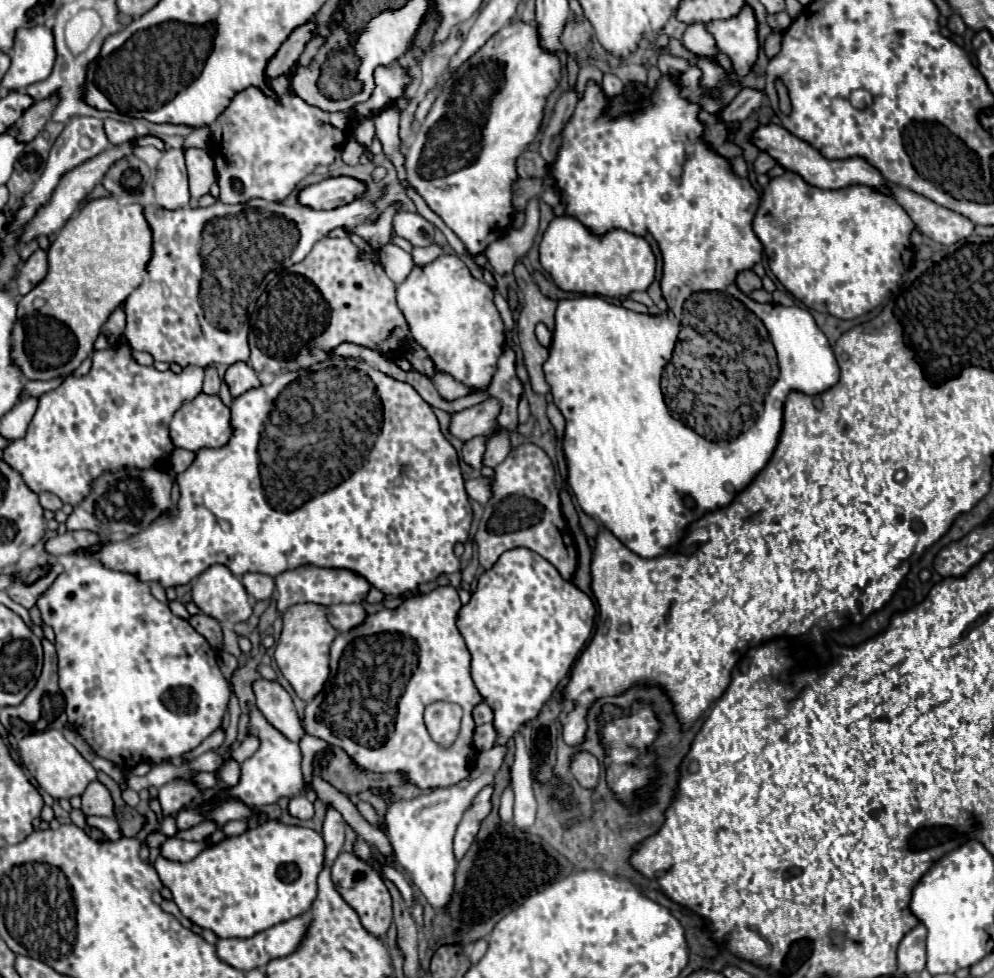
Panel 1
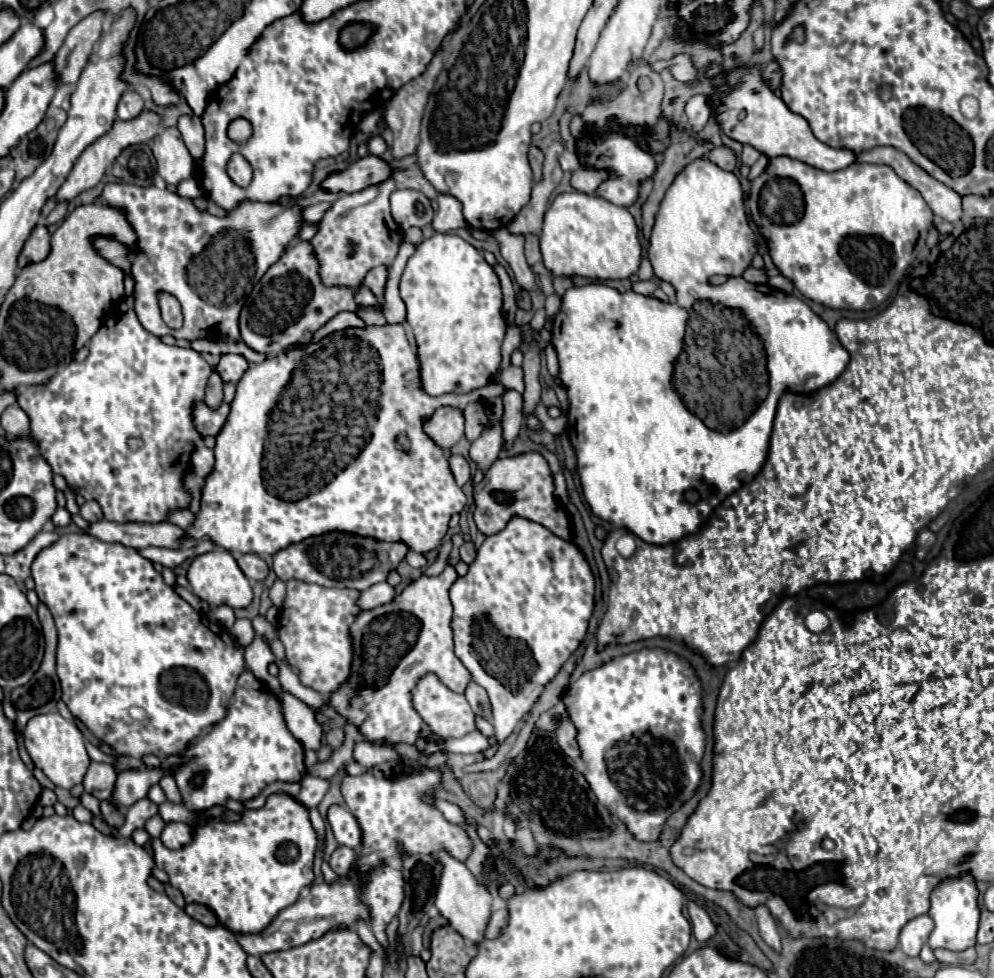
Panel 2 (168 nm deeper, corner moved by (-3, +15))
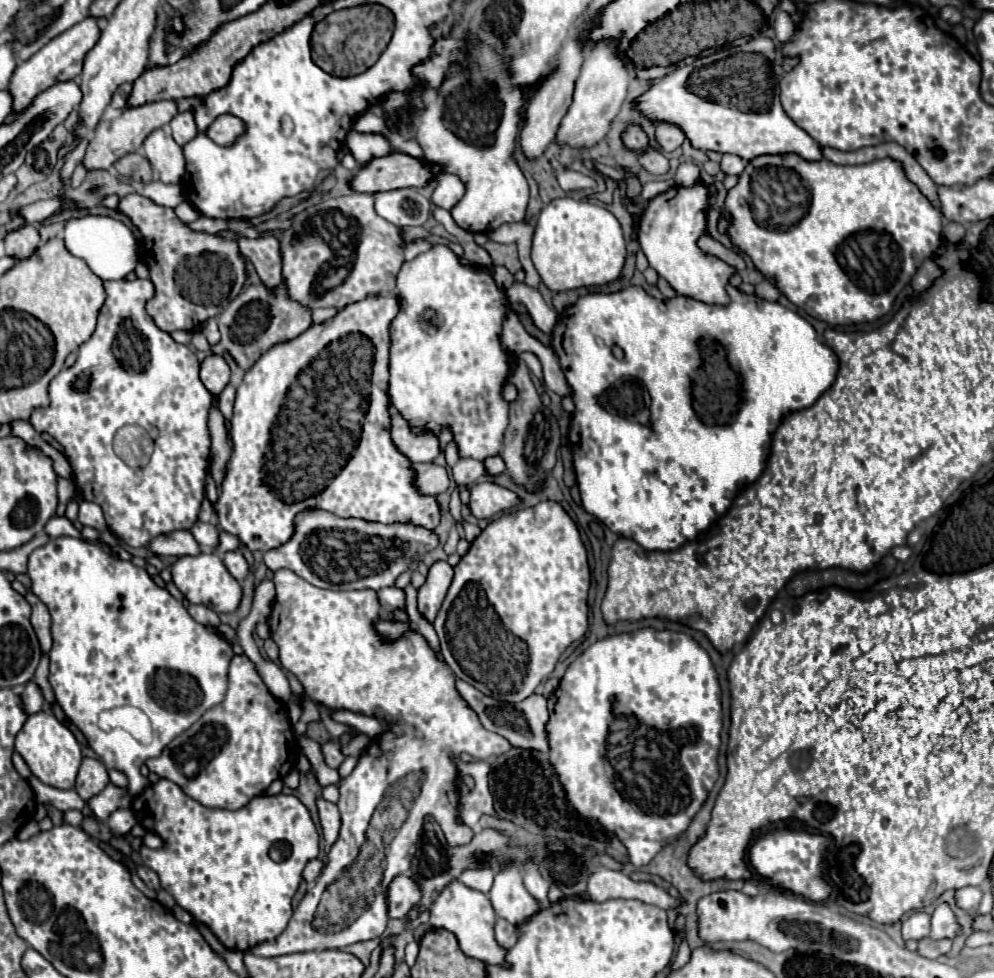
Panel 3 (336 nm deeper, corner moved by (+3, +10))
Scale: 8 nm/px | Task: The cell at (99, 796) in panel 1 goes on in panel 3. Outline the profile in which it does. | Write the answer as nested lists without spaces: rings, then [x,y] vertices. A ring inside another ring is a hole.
[[[84,758],[78,778],[76,778],[76,792],[82,800],[90,800],[92,796],[100,794],[104,790],[104,786],[108,784],[108,770],[102,762],[94,760],[94,758]]]

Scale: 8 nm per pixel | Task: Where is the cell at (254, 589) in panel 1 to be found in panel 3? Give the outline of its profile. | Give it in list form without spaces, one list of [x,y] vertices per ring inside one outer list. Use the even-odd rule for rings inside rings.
[[[228,552],[228,554],[224,554],[224,564],[226,564],[228,572],[238,582],[242,582],[250,574],[250,566],[248,566],[248,562],[246,562],[246,558],[244,558],[242,552]]]

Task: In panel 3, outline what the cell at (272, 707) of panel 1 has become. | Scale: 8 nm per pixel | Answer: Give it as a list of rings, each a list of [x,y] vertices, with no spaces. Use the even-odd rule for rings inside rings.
[[[300,736],[298,738],[298,744],[300,744],[300,750],[302,754],[310,760],[314,772],[316,772],[316,778],[320,782],[320,786],[328,786],[328,784],[338,784],[340,780],[340,774],[336,770],[336,774],[328,774],[328,766],[324,762],[324,756],[322,756],[322,750],[320,750],[320,744],[310,740],[308,736]]]

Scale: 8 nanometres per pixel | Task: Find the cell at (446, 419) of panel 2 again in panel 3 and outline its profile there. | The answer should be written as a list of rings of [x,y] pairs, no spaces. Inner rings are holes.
[[[390,408],[392,414],[392,440],[398,446],[402,454],[406,454],[412,462],[432,462],[442,450],[440,450],[440,440],[432,430],[422,430],[414,432],[410,424],[394,410]]]

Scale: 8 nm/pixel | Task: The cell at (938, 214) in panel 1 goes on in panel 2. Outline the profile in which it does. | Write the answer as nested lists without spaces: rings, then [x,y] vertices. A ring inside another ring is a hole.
[[[874,147],[870,151],[856,155],[858,163],[880,163],[890,165],[906,183],[910,183],[914,189],[922,193],[934,215],[956,223],[962,217],[962,197],[948,189],[944,183],[936,181],[932,175],[928,175],[922,167],[912,163],[912,159],[902,153],[896,147]]]

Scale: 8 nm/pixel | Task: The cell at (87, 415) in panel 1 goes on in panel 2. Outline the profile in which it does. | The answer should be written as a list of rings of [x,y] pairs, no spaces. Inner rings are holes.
[[[126,297],[118,303],[118,307],[108,315],[106,323],[98,329],[98,333],[92,337],[90,345],[88,345],[90,353],[88,357],[78,363],[78,361],[72,361],[66,369],[62,369],[60,373],[56,373],[46,385],[36,385],[36,387],[20,387],[18,389],[18,395],[16,395],[16,401],[18,405],[26,411],[26,415],[30,417],[30,433],[32,437],[38,441],[38,447],[40,447],[40,453],[44,455],[44,459],[48,461],[48,465],[52,467],[54,473],[62,475],[68,485],[72,487],[74,493],[80,493],[84,499],[94,499],[102,505],[102,511],[104,511],[104,517],[108,521],[114,521],[114,523],[130,523],[130,521],[136,521],[136,523],[160,523],[160,521],[166,521],[170,511],[178,511],[178,509],[188,509],[190,501],[192,501],[192,495],[186,491],[184,487],[184,475],[186,471],[190,471],[188,463],[190,463],[190,455],[194,453],[194,449],[198,447],[198,443],[204,439],[196,427],[194,427],[194,405],[198,401],[204,399],[204,389],[206,389],[206,383],[208,383],[208,377],[212,373],[212,367],[202,359],[200,353],[196,353],[194,349],[186,349],[186,347],[176,347],[176,345],[166,345],[162,343],[160,337],[152,335],[150,331],[146,331],[138,317],[136,317],[136,311],[134,311],[134,297]],[[132,435],[138,435],[144,439],[144,447],[136,449],[136,451],[130,451],[130,447],[126,445],[126,439],[132,437]]]

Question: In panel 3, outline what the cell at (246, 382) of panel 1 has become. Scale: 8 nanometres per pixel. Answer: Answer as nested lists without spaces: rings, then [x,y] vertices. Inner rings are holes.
[[[212,354],[208,356],[204,362],[202,362],[202,368],[200,368],[200,378],[204,382],[204,386],[214,394],[218,396],[230,382],[230,366],[226,364],[226,360],[218,354]]]

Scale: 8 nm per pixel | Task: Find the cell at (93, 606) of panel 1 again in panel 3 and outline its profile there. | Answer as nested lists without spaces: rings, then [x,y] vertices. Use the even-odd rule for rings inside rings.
[[[54,538],[50,540],[46,546],[40,546],[38,550],[34,550],[28,558],[28,576],[32,580],[32,592],[46,604],[50,616],[52,616],[52,650],[50,650],[50,684],[54,688],[56,700],[62,706],[64,714],[68,716],[70,722],[74,722],[82,734],[86,736],[90,748],[100,756],[100,760],[108,766],[108,768],[116,768],[120,772],[124,772],[128,776],[128,790],[132,796],[138,796],[150,782],[146,778],[140,778],[140,766],[148,760],[148,758],[156,758],[158,754],[162,754],[162,750],[178,736],[184,734],[194,722],[198,722],[198,718],[202,718],[202,714],[206,710],[210,710],[212,706],[216,706],[218,702],[222,702],[224,694],[226,694],[226,684],[228,684],[228,666],[230,660],[234,658],[232,646],[226,638],[222,638],[220,634],[216,634],[212,628],[206,628],[198,622],[194,622],[188,614],[188,610],[182,606],[182,602],[178,602],[176,598],[170,596],[168,590],[160,588],[154,584],[154,580],[150,578],[150,574],[144,568],[134,566],[132,562],[120,560],[116,556],[110,554],[108,548],[104,548],[98,542],[88,542],[82,538]]]

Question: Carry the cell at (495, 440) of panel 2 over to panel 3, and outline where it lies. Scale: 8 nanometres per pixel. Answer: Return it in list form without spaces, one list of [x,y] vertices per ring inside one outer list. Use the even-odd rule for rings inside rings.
[[[460,458],[456,462],[456,466],[452,468],[452,478],[456,482],[456,486],[472,486],[474,482],[478,482],[482,476],[484,476],[486,468],[484,468],[484,462],[478,462],[474,458]]]

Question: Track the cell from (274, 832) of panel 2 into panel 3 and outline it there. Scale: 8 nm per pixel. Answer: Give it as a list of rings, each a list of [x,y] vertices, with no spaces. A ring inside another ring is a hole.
[[[158,780],[158,784],[148,786],[132,800],[132,810],[146,830],[166,840],[162,850],[140,848],[144,866],[150,866],[158,874],[162,888],[174,896],[176,904],[206,924],[226,948],[244,952],[260,942],[274,940],[286,928],[292,916],[292,896],[302,882],[302,872],[318,856],[316,826],[296,796],[256,796],[248,806],[232,812],[206,808],[188,798],[174,782]]]

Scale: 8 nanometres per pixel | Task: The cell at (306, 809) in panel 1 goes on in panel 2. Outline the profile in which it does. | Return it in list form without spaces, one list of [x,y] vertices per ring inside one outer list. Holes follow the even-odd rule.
[[[306,775],[300,783],[302,783],[302,791],[296,799],[306,807],[316,807],[322,801],[324,793],[330,789],[330,783],[320,779],[320,777],[308,777]]]

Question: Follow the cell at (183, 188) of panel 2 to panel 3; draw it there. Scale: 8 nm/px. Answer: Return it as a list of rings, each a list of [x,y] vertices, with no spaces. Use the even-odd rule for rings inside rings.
[[[150,182],[142,188],[142,194],[160,206],[176,208],[184,196],[180,184],[164,184],[164,182]]]

